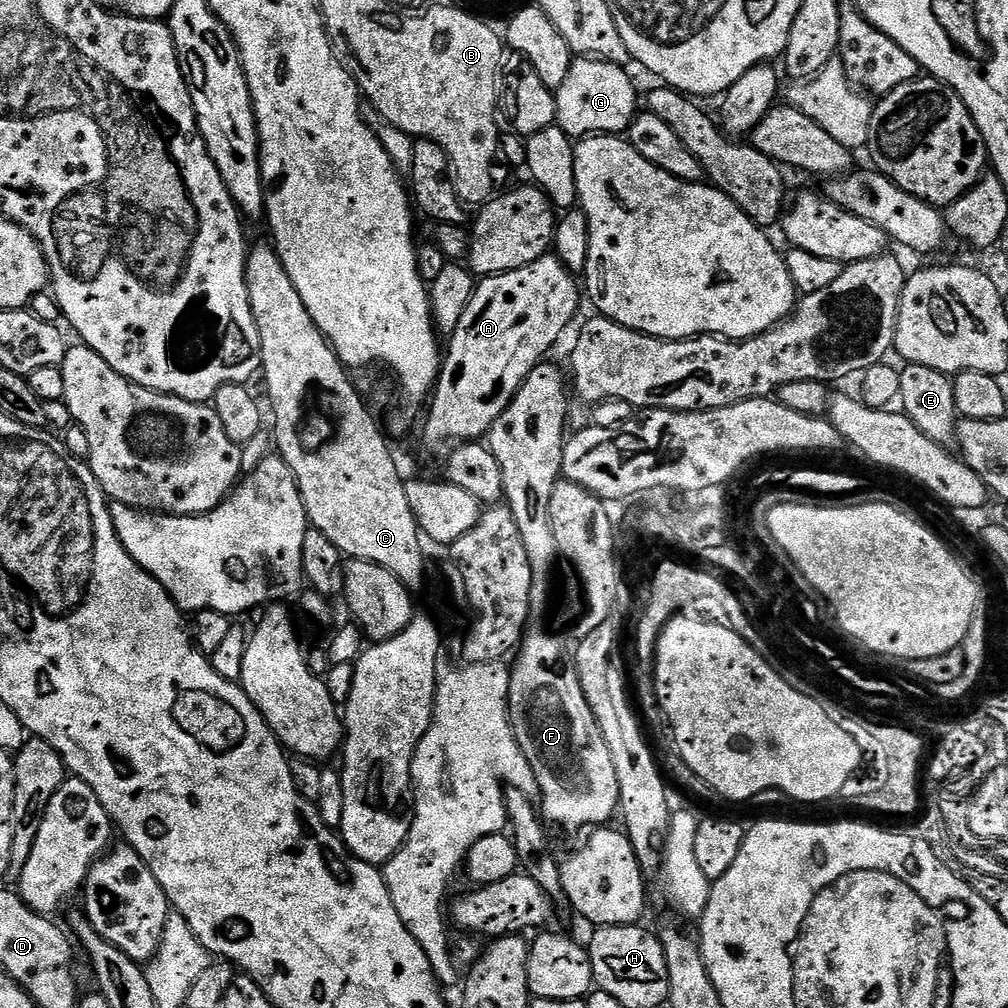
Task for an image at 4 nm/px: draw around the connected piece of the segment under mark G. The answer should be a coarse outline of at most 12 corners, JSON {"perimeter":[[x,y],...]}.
{"perimeter":[[576,58],[556,93],[567,136],[624,134],[629,69]]}

